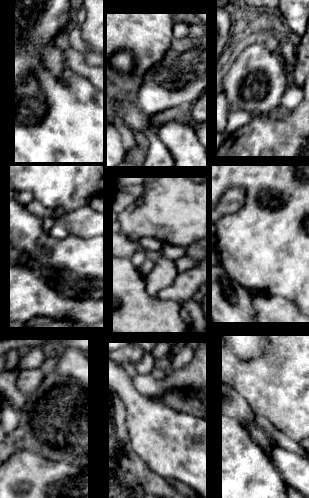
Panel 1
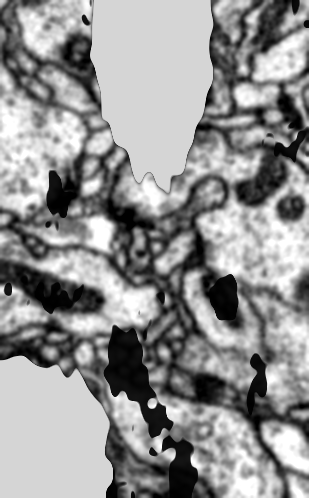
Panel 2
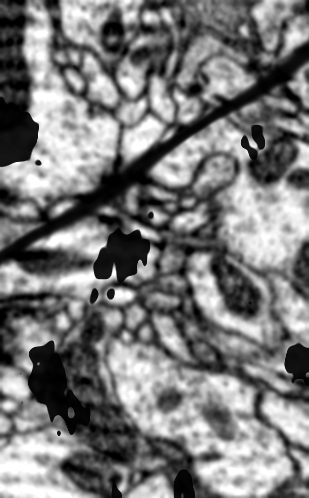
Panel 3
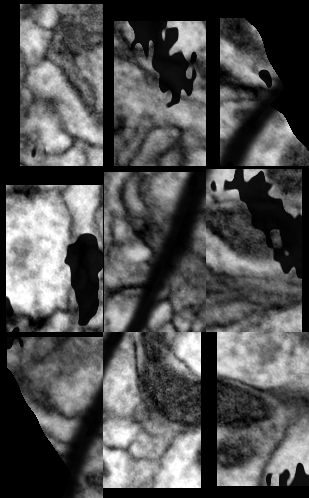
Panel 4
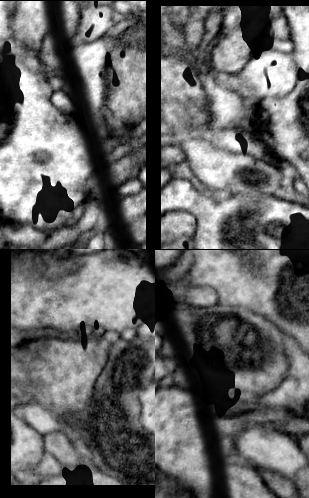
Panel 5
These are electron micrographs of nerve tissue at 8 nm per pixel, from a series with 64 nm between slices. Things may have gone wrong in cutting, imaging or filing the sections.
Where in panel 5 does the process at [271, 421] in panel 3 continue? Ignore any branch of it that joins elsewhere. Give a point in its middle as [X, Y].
[268, 447]

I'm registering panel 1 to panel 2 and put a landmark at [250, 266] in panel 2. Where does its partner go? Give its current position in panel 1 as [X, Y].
[267, 277]

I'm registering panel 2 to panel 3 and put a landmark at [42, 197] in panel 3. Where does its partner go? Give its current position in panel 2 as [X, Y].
[25, 208]

